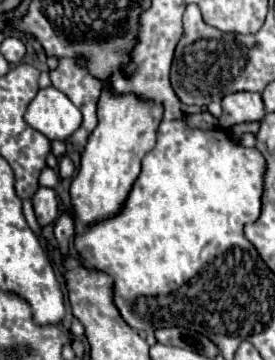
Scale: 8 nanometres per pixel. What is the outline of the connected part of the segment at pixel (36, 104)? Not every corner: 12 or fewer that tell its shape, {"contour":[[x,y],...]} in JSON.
{"contour":[[48,86],[24,120],[48,140],[66,140],[82,114]]}

